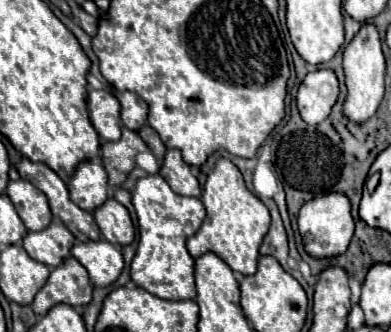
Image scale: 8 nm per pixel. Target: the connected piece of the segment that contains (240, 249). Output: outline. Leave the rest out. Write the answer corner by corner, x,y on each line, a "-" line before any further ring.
219,158
215,162
203,186
201,202
207,210
207,216
201,228
193,236
187,238
189,254
197,258
205,252
215,252
233,272
239,272
243,276
253,274
257,270
259,246
263,242
263,236
269,230
271,216
269,216
267,206
247,190
241,172
231,160

